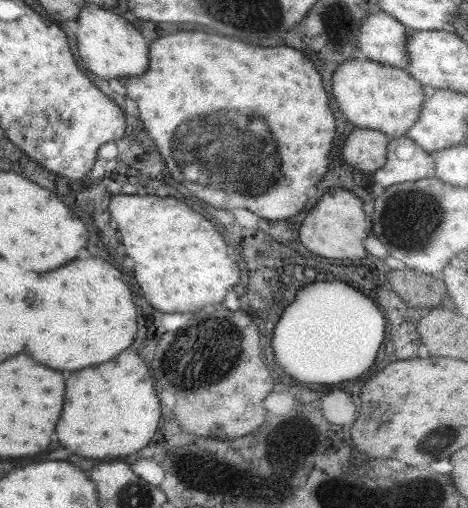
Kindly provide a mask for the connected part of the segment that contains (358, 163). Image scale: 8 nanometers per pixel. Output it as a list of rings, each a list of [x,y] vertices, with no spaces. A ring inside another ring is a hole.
[[[353,128],[341,149],[343,162],[357,172],[372,173],[385,162],[389,138],[378,130]]]

